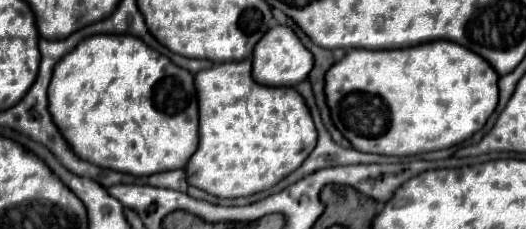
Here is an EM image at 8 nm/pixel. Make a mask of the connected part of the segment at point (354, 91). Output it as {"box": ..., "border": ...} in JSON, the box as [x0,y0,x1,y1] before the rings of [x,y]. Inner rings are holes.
{"box":[325,39,497,157],"border":[[[441,39],[405,49],[355,49],[327,71],[325,95],[335,125],[357,151],[405,157],[447,149],[475,135],[497,107],[497,81],[497,71],[481,55],[467,51],[463,45]]]}

